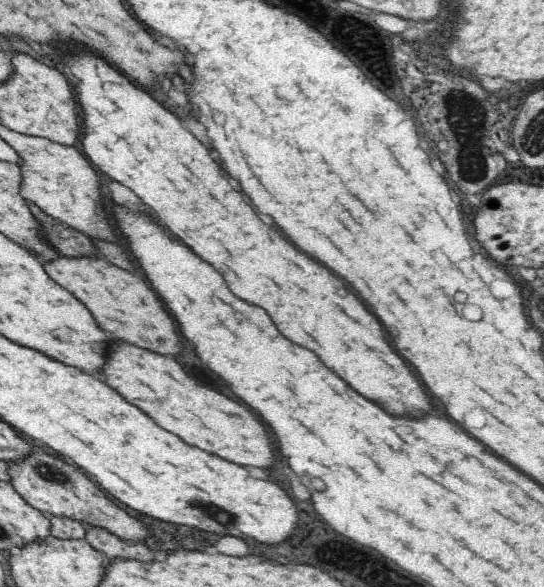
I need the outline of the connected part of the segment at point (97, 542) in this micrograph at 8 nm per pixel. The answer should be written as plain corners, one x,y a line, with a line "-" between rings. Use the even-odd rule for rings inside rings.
84,525
85,540
98,551
106,554
107,559
113,560
114,558
126,557
126,559
138,559
138,561
152,561
154,555
148,547
138,545
138,543
126,542
121,540
112,532
90,525

